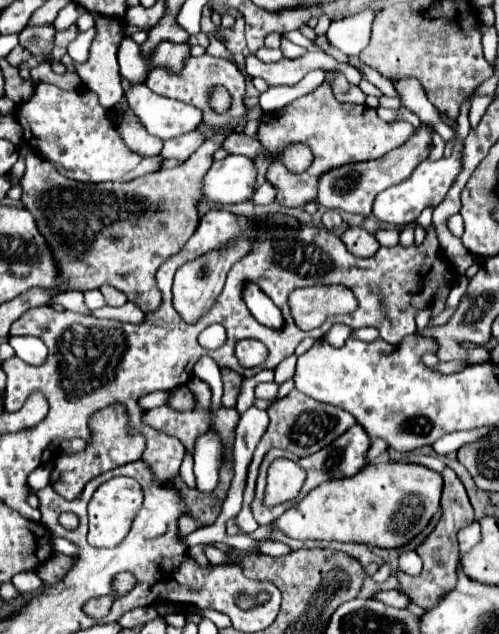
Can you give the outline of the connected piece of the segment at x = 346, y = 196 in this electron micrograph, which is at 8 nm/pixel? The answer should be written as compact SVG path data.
M428 126L416 130L416 134L406 144L402 144L402 148L396 148L394 152L388 152L378 160L346 164L324 172L318 178L318 204L332 210L344 210L344 212L368 216L372 214L374 198L382 190L404 182L414 172L414 168L424 160L424 156L428 156Z

